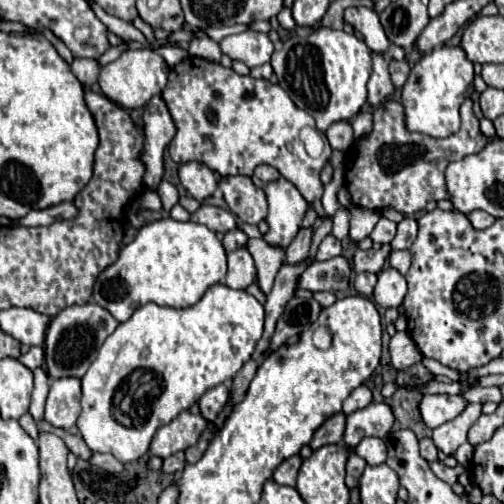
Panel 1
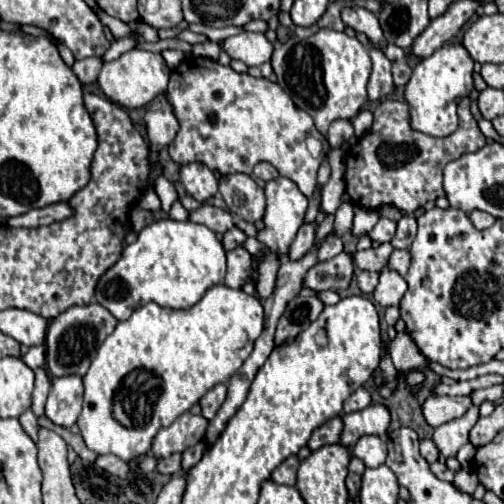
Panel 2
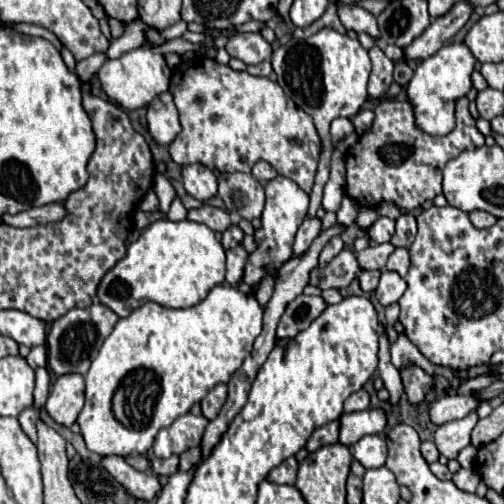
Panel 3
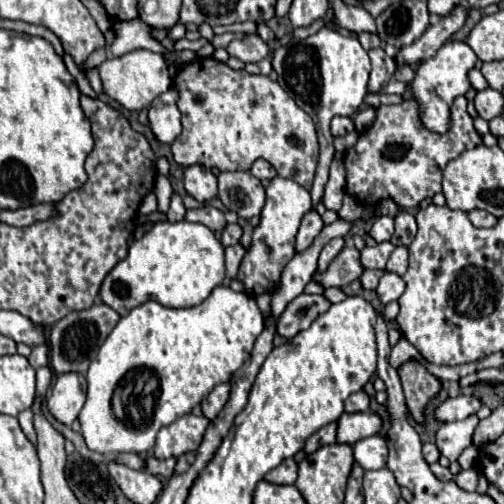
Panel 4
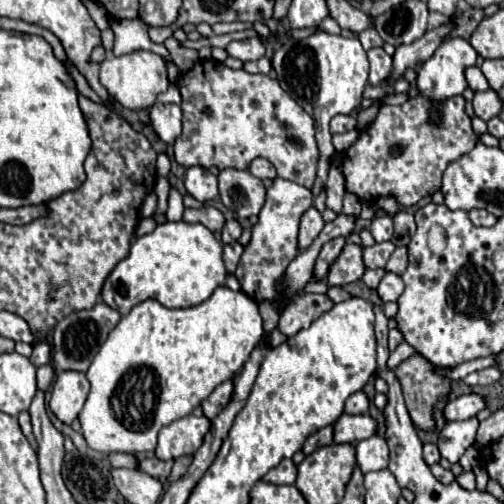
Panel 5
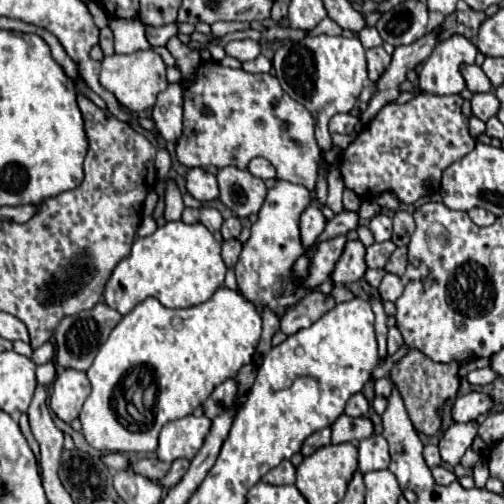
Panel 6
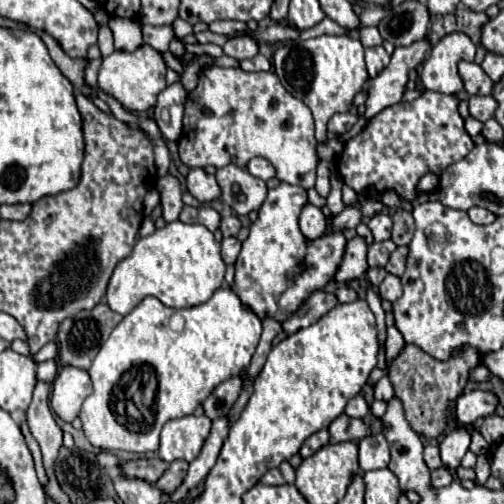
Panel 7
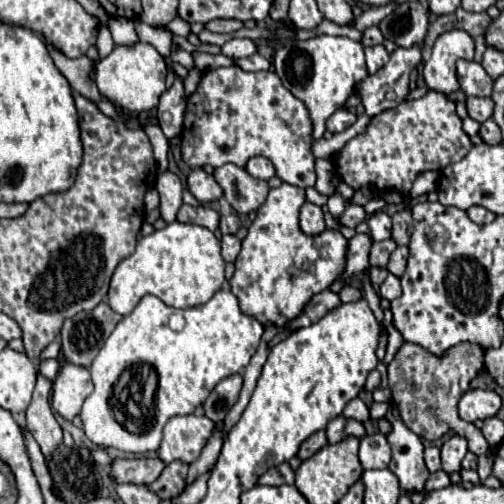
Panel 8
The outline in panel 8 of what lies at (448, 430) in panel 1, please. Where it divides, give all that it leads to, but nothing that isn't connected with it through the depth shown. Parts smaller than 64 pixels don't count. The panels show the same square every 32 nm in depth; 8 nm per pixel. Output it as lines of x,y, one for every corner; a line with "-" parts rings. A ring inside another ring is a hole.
450,436
444,444
442,444
442,470
446,474
458,472
460,470
460,462
464,458
464,454
468,452
466,440
462,436

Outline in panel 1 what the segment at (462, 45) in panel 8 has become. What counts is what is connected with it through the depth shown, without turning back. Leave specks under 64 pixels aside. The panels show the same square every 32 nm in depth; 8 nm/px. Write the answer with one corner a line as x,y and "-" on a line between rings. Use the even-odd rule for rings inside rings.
440,46
422,56
410,72
402,88
402,104
406,108
406,126
412,132
422,132
434,138
446,138
460,128
460,104
474,92
472,62
460,46

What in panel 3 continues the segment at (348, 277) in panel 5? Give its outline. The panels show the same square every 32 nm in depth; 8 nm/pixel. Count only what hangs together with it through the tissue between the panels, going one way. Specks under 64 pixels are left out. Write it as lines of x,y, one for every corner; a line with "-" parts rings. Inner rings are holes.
344,248
326,268
314,268
310,274
310,284
328,290
328,288
348,288
348,284
358,276
360,264
356,260
354,248

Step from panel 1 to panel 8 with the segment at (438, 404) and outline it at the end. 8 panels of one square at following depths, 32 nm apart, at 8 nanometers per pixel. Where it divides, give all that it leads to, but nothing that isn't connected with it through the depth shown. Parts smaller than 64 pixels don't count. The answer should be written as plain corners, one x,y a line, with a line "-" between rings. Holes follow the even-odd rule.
468,390
458,404
460,418
466,422
492,418
498,414
500,406
502,398
494,390

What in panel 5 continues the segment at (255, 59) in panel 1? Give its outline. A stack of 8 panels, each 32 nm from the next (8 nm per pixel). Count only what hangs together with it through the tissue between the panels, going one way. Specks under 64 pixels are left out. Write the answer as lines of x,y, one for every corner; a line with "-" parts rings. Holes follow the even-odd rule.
246,38
246,40
234,40
226,46
226,52
242,62
250,62
250,60
258,60
260,56
264,56
264,44
260,38

